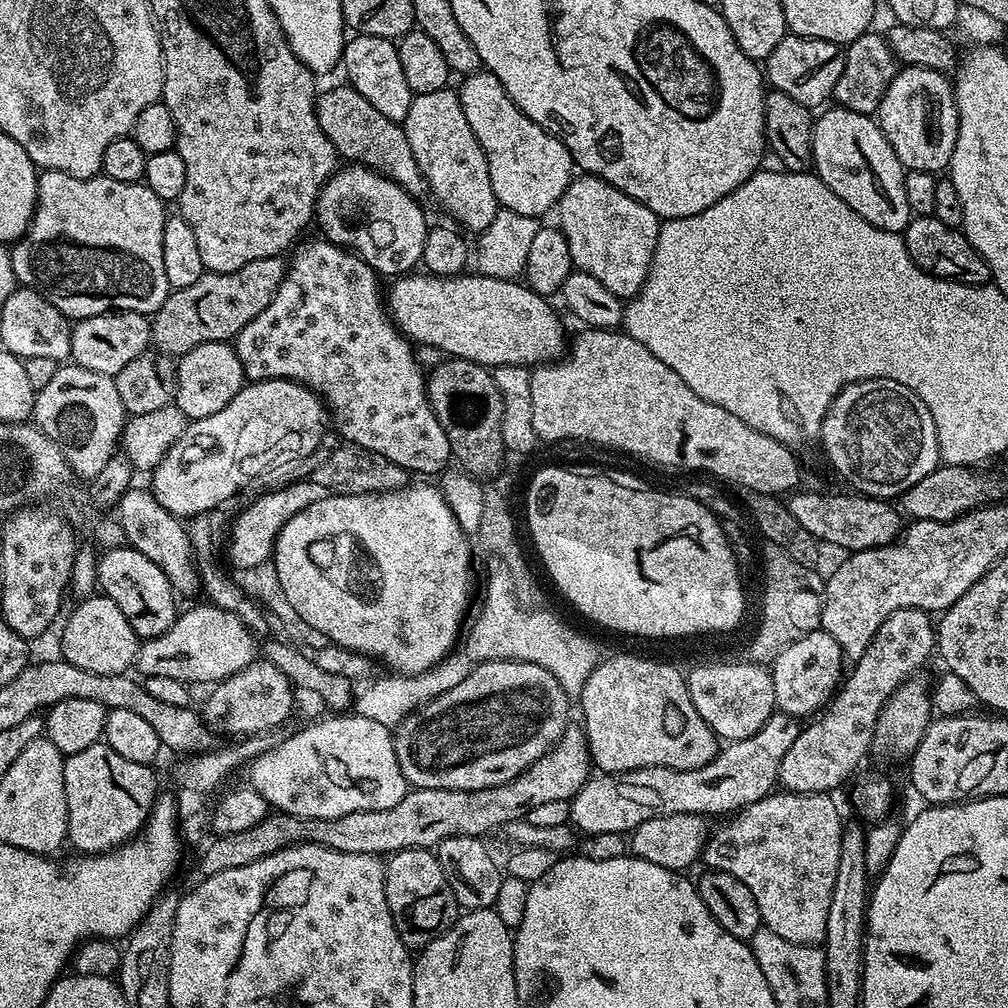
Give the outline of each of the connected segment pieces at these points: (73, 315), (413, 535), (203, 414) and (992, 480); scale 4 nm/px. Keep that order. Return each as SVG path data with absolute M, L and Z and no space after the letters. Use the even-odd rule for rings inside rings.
M58 170L41 171L36 177L36 209L32 215L30 226L10 248L12 269L16 279L23 287L33 288L38 294L42 294L54 306L58 306L62 315L71 318L73 321L114 312L155 314L162 306L162 302L166 302L170 291L166 282L166 266L162 266L162 230L166 219L164 208L166 208L165 201L160 200L158 194L154 194L154 190L147 188L143 182L138 184L114 182L114 178L103 174L90 178L70 178L70 174L62 174Z
M412 482L405 487L397 488L394 492L363 492L349 496L331 494L322 502L314 502L312 506L294 514L277 534L274 551L274 567L278 570L278 582L282 582L282 590L286 590L286 598L290 598L290 606L298 610L298 618L302 618L302 622L307 622L311 628L318 630L318 634L326 634L326 638L334 641L339 648L361 652L364 656L375 658L379 663L381 660L388 667L385 669L401 676L424 672L434 667L452 651L461 635L462 625L469 615L468 591L472 588L472 556L468 553L470 536L459 525L441 489L435 483L432 485L432 482L420 483L424 484Z
M215 340L206 342L202 346L194 346L186 355L176 360L176 395L174 403L182 410L182 414L189 421L210 418L210 414L218 414L222 406L226 406L244 388L246 377L242 370L242 362L238 358L235 347L231 343Z
M944 464L943 466L938 466L935 468L933 472L930 474L926 474L926 478L921 478L918 482L914 482L914 486L910 486L910 490L906 490L905 492L898 497L898 507L903 513L905 517L911 518L913 521L918 520L933 520L934 522L946 522L947 520L953 520L954 518L958 518L959 516L965 516L966 513L972 512L977 508L983 508L985 505L991 505L996 503L997 501L1003 501L1005 499L1006 494L1004 494L1004 480L1000 476L991 476L988 472L980 472L984 470L977 470L975 467L963 468L962 466L954 466L953 464Z

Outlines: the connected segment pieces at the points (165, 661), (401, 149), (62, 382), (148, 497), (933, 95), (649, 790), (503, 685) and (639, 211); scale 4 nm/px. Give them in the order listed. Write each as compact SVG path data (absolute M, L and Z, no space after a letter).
M201 602L197 608L188 608L177 615L176 621L170 626L168 632L157 636L149 636L136 649L135 671L140 671L141 677L178 678L189 686L195 684L215 685L227 676L238 674L246 666L250 666L258 658L257 637L241 620L224 609L216 608L209 602Z
M344 82L325 92L323 89L316 98L316 117L318 126L322 126L322 134L326 134L326 138L330 138L336 147L337 157L344 159L345 156L348 159L345 161L393 180L415 200L423 201L429 195L428 183L420 172L418 162L414 162L414 150L410 150L410 142L406 142L403 127L374 110L374 106L370 106L370 102L366 102L358 90Z
M71 362L59 365L53 380L38 389L32 420L36 427L49 440L57 444L58 450L65 456L66 462L72 470L73 477L84 479L84 482L92 481L110 462L112 456L117 455L120 436L124 433L126 413L122 406L122 398L118 398L118 386L115 379L106 374L98 374L98 370L86 370L82 366Z
M134 486L124 492L116 507L116 518L125 532L129 547L138 550L140 554L146 554L162 569L173 591L182 596L197 591L198 572L192 558L187 529L179 517L158 503L149 489L142 490Z
M901 67L882 98L878 123L907 171L943 173L952 163L960 129L953 81L942 72Z
M777 710L758 734L725 743L716 757L698 770L639 768L593 775L570 801L571 823L577 833L608 836L611 832L631 833L642 822L666 814L703 814L709 818L735 814L772 795L778 784L778 766L782 766L786 750L794 746L794 738L798 738L801 727L797 717Z
M485 659L470 675L462 678L454 690L438 694L438 698L423 704L399 724L394 736L398 766L412 788L469 792L502 786L518 778L518 774L522 774L560 741L560 735L570 724L568 704L570 698L550 670L521 660Z
M587 174L577 175L568 183L554 216L560 219L558 227L566 238L566 246L570 246L575 271L598 278L621 301L627 302L640 293L658 246L660 217L601 176Z

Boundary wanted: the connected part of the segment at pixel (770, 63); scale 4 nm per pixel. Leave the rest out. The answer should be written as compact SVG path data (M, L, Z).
M786 34L778 46L763 61L762 68L766 73L766 80L775 91L790 94L794 102L803 104L809 110L816 107L825 99L831 97L838 77L842 74L844 52L841 45L831 44L825 40L811 40L805 36Z

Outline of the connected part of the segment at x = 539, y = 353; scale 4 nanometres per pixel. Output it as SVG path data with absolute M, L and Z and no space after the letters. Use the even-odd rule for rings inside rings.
M405 274L391 281L392 289L386 292L386 307L392 317L392 321L396 327L412 341L413 345L420 346L425 344L428 348L441 348L443 355L448 358L458 360L469 360L475 364L482 365L483 368L489 370L493 368L501 368L509 364L510 366L539 366L549 362L555 362L565 355L566 352L566 336L564 340L564 328L560 325L560 320L556 317L556 312L551 308L549 301L545 297L538 295L533 288L528 287L527 283L521 282L519 279L513 278L503 280L502 278L494 278L493 276L482 276L479 274L461 274L459 276L434 276L431 274Z

